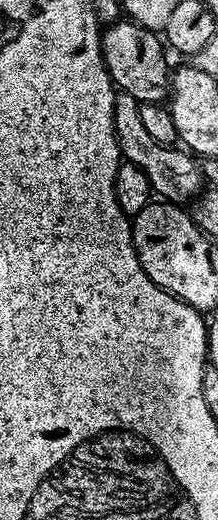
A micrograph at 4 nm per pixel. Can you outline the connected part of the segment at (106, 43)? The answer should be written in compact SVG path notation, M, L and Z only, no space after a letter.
M129 18L109 24L102 32L102 56L110 80L119 92L136 97L139 104L162 103L171 94L172 67L166 64L166 55L168 51L163 40Z

